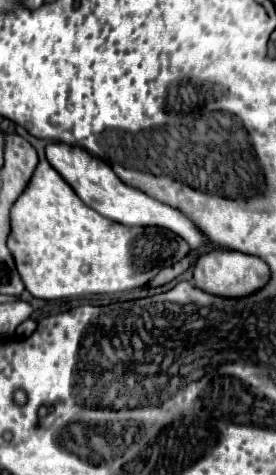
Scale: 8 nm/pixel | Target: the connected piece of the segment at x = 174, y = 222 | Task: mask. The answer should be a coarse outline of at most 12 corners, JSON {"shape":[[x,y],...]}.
{"shape":[[68,144],[46,158],[78,198],[126,226],[164,226],[204,244],[176,208],[124,184],[114,170]]}

